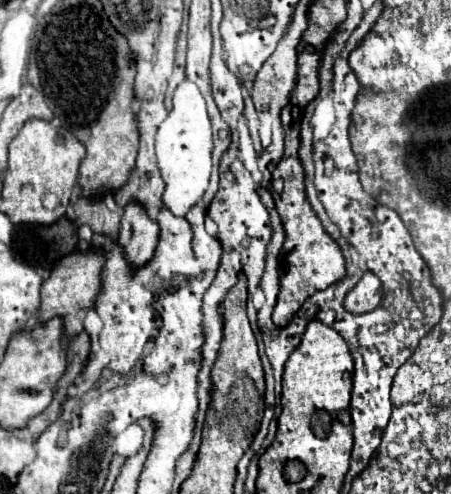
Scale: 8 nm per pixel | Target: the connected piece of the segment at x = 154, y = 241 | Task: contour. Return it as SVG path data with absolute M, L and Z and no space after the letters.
M130 203L124 207L118 243L122 247L124 259L132 265L132 269L138 269L152 259L158 245L158 233L158 223L146 215L142 205Z

